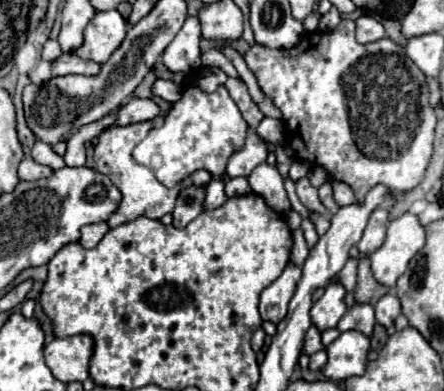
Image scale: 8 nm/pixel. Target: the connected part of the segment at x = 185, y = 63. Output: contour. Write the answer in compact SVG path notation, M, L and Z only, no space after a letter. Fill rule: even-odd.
M187 16L179 34L171 40L171 44L163 50L163 64L171 72L193 72L201 66L199 54L201 42L201 24L197 16Z

